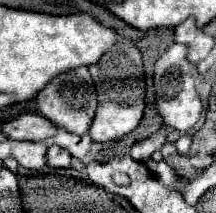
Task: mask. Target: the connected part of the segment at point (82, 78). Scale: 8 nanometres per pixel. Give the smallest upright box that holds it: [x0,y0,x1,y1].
[35,66,97,134]

